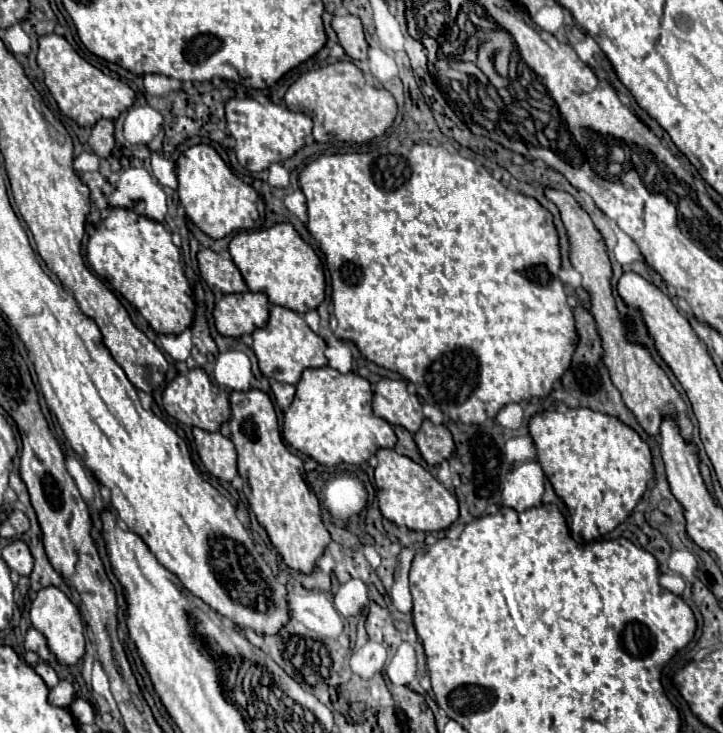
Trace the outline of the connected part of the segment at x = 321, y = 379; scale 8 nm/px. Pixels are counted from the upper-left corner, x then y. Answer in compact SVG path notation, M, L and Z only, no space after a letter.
M329 366L307 368L307 370L303 370L303 376L295 388L297 388L295 398L283 416L283 438L297 452L311 456L313 460L317 460L323 466L335 466L341 462L343 464L363 464L379 448L393 448L395 446L397 438L395 438L393 426L387 420L377 418L371 410L371 400L373 400L371 384L365 378L357 376L355 372L341 374Z

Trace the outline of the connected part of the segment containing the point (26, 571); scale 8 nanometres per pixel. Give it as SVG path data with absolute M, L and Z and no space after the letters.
M15 540L15 542L7 544L1 550L1 558L19 576L29 576L31 570L33 570L33 556L31 556L27 544L21 542L21 540Z

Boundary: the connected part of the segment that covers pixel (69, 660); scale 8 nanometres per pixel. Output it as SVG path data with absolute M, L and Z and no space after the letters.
M55 586L43 588L37 592L33 604L31 604L31 624L35 630L39 630L45 640L47 646L51 650L51 654L55 656L55 660L59 664L65 666L75 666L83 654L85 654L85 638L83 638L83 622L81 622L81 614L79 610L73 606L73 602Z

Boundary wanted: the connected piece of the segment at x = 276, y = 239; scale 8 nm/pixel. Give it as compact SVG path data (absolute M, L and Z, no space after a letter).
M273 224L271 228L239 232L229 242L229 254L241 270L249 292L263 292L269 298L269 304L305 314L315 310L325 298L323 264L291 224Z

